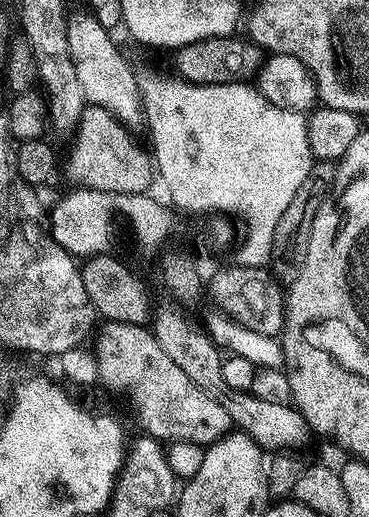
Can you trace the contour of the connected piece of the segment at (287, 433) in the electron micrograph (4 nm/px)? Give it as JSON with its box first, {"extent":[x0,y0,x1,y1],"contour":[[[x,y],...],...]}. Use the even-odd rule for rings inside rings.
{"extent":[150,302,309,454],"contour":[[[175,302],[168,304],[157,303],[154,308],[154,323],[150,331],[156,335],[158,346],[166,350],[166,355],[173,360],[174,366],[194,382],[200,390],[210,398],[214,398],[230,414],[233,425],[243,435],[249,436],[265,453],[276,454],[287,444],[300,444],[304,435],[309,435],[308,423],[297,412],[295,407],[271,405],[262,399],[252,395],[251,391],[234,390],[224,380],[222,371],[222,353],[216,343],[208,337],[199,323],[191,320],[189,313],[181,305]],[[156,320],[156,325],[155,324]]]}

